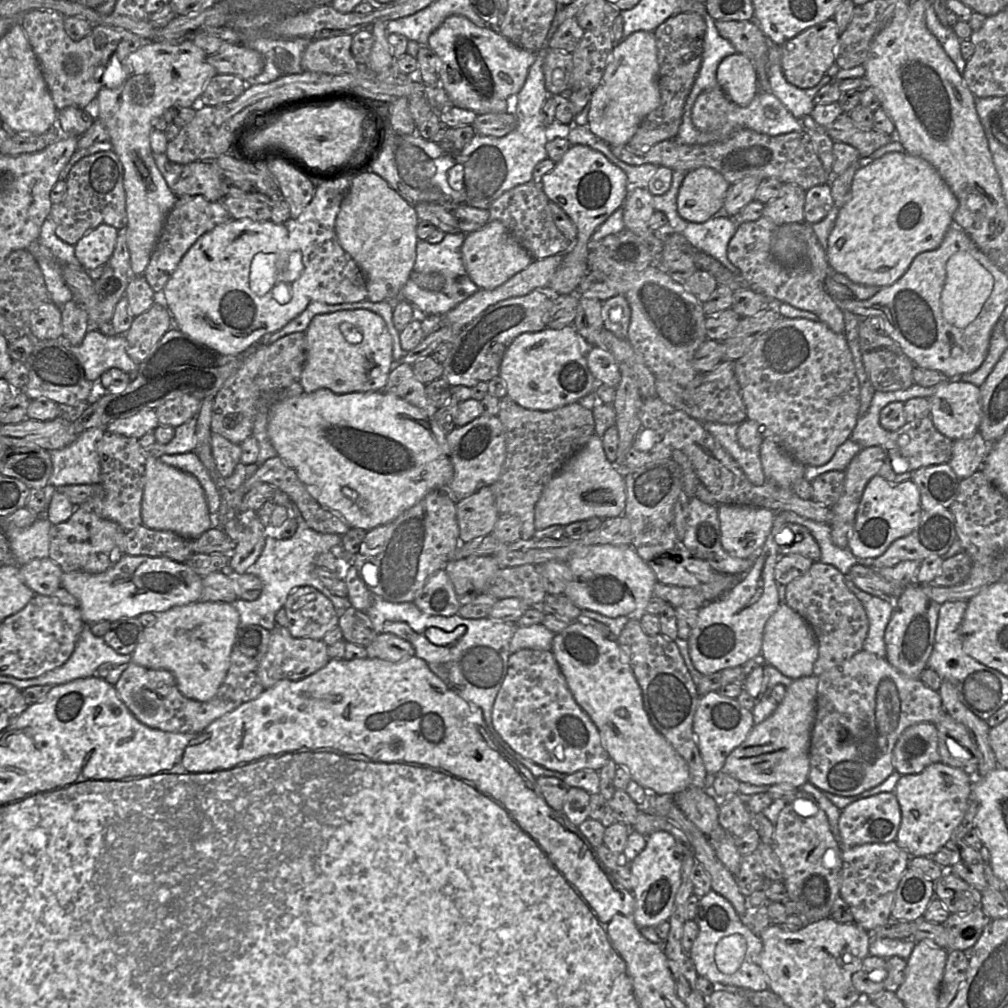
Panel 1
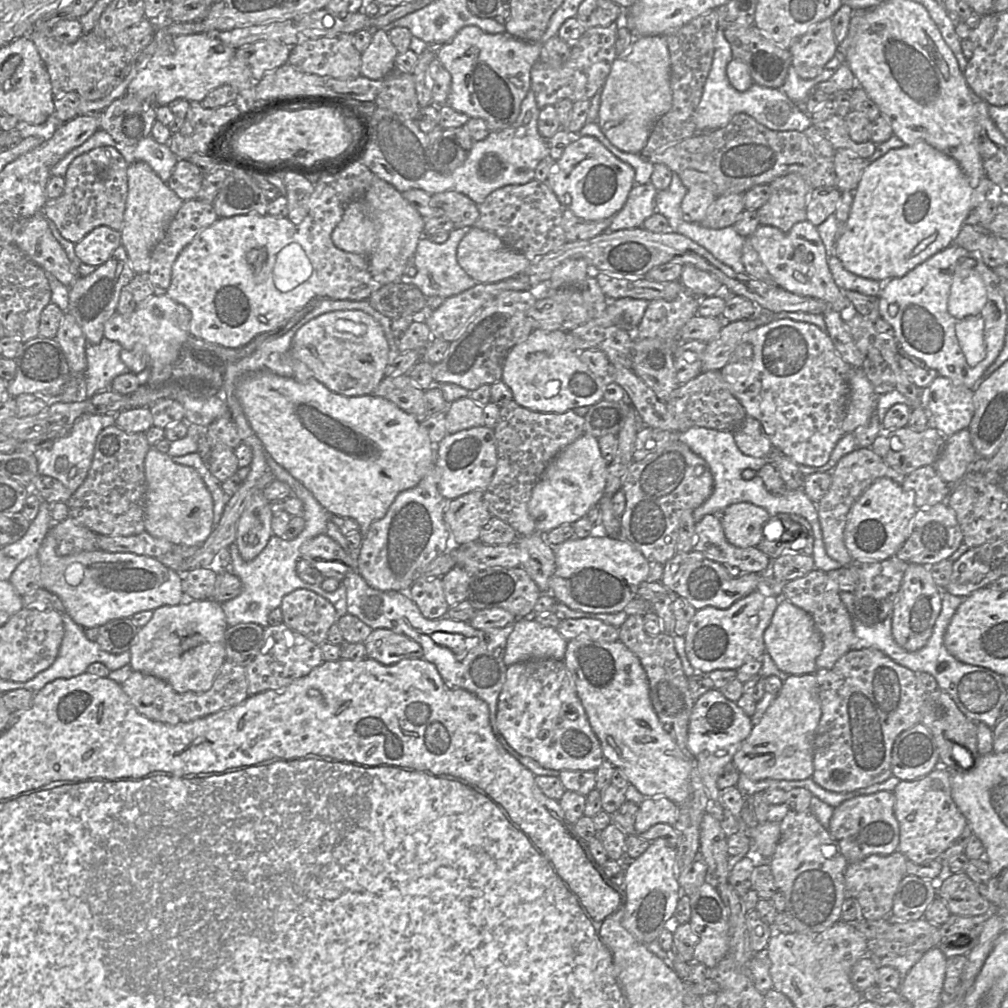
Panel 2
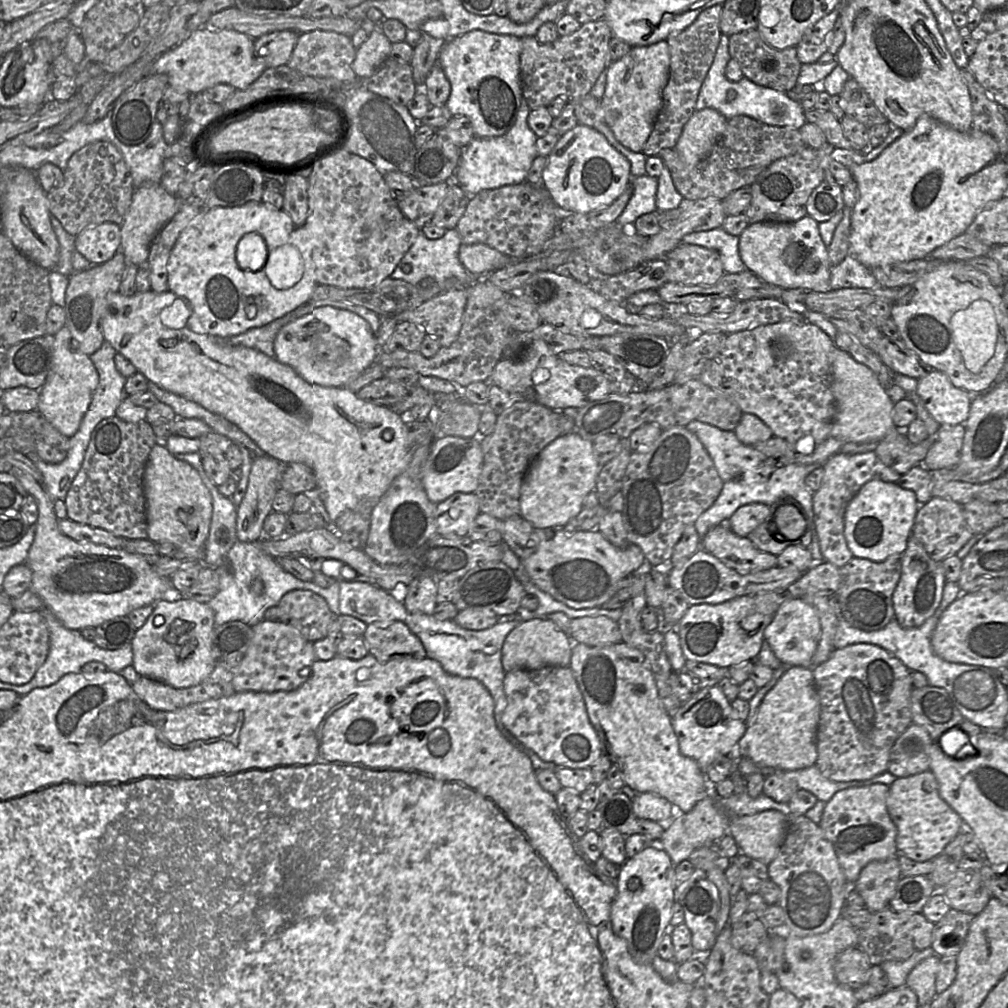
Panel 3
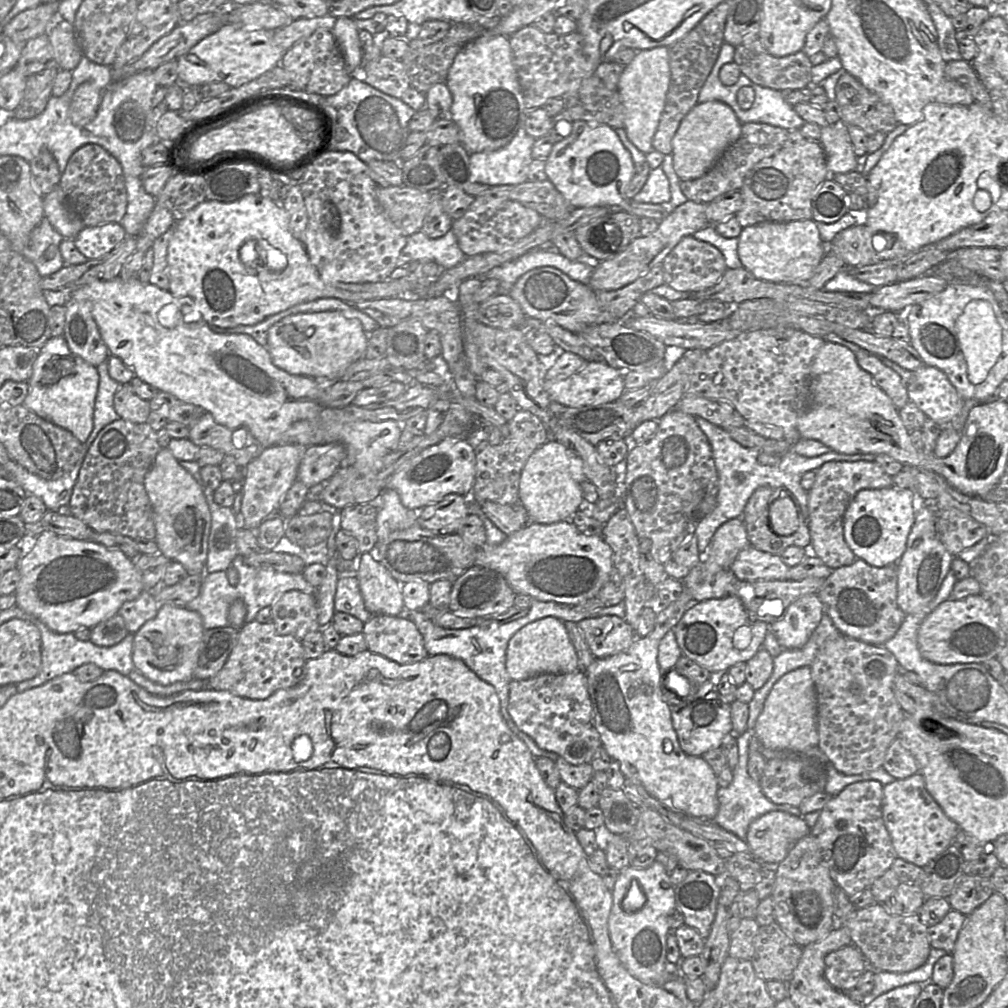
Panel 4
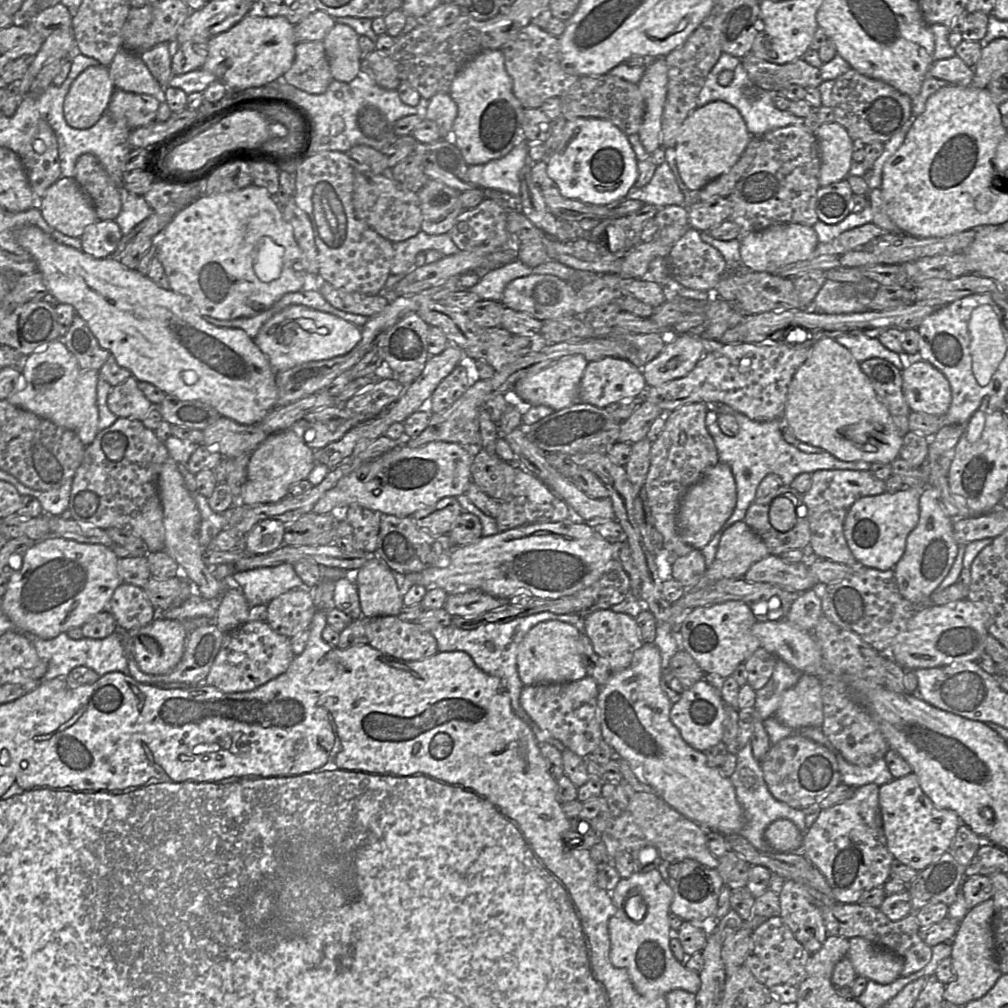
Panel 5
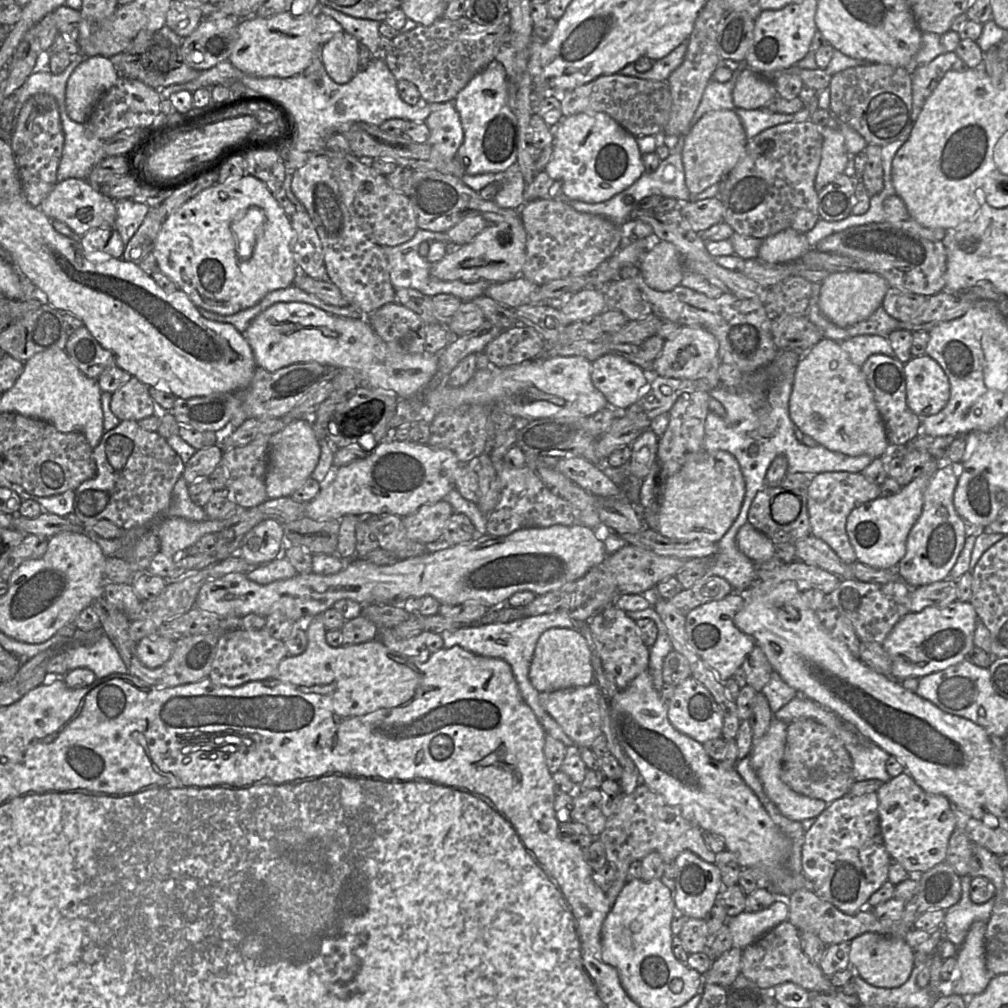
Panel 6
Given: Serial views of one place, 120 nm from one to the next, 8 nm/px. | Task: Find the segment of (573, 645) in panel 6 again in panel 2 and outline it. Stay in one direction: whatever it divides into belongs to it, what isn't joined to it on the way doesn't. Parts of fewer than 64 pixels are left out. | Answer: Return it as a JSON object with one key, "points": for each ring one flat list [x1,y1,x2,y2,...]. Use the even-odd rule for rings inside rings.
{"points":[[519,618,514,622,513,631,507,638,503,660,507,667,530,659,555,659,563,661,567,642,555,628,543,626,531,618]]}

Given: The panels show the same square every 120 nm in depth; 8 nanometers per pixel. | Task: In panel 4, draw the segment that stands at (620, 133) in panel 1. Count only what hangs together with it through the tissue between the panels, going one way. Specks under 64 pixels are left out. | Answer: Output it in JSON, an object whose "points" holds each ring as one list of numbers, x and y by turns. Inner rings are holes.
{"points":[[659,46,636,51,633,60,624,67,617,91,625,108,625,126,629,140,642,153,653,151,653,138,658,128,670,84,669,47]]}

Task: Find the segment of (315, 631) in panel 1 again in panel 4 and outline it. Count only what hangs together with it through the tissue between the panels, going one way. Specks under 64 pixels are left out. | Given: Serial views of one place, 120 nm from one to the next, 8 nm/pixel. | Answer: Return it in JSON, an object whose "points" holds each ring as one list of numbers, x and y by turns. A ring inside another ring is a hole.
{"points":[[289,590,272,607,272,622,281,635,294,636,299,641,309,633,321,629,315,594]]}

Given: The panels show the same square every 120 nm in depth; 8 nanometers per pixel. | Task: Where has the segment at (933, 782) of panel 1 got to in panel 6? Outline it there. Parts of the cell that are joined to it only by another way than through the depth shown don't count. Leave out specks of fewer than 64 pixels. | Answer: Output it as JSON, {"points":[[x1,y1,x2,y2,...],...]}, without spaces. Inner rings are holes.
{"points":[[907,772,883,783,876,793,885,847,892,860,900,863,910,878,918,878,945,861,949,839,956,829,953,805,945,796,924,791]]}

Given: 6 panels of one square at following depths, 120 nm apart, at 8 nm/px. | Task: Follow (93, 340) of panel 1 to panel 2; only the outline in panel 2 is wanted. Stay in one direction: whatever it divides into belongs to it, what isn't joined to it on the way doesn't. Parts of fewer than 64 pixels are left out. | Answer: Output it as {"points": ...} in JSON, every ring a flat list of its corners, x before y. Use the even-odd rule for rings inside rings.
{"points":[[103,337,99,344,88,344,85,348,87,367,83,373,85,399,98,392,111,390,115,377,130,372,122,362,121,344]]}

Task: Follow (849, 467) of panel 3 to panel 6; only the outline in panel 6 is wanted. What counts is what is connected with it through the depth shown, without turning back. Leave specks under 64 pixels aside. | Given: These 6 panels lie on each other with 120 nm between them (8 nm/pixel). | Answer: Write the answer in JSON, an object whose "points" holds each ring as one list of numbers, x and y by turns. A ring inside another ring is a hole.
{"points":[[824,472,810,476,806,493,811,535,828,544,844,563,853,564,857,557,846,532,847,518,857,506,878,498,880,485,866,479,861,472]]}

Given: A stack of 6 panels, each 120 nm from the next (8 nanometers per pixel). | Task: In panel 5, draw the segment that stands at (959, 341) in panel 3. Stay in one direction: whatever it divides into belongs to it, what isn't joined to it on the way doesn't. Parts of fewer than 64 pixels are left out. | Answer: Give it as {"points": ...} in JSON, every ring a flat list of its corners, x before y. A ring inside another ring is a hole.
{"points":[[981,305,973,310,968,328,971,336,970,353,973,374,980,386,986,386,1006,354,1001,322,989,305]]}

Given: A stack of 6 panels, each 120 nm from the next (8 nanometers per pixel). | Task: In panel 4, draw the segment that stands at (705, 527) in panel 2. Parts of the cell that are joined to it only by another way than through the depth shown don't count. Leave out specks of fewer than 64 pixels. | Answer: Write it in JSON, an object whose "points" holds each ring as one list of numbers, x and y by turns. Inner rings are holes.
{"points":[[750,545,742,550,730,570,740,582,786,580,789,570,779,555,762,552]]}

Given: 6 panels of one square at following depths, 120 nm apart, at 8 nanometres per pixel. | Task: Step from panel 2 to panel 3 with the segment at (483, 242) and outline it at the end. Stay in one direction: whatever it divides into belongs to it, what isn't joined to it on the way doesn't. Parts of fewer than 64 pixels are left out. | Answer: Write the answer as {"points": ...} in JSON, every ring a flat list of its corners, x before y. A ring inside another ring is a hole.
{"points":[[462,244,459,260,472,275,490,275,509,265,512,258,485,244]]}

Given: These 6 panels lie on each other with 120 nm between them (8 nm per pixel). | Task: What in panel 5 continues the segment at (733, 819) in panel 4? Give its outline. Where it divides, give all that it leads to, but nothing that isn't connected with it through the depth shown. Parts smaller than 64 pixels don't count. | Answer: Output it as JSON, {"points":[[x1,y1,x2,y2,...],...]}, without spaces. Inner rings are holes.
{"points":[[749,742,744,747,740,748,736,755,736,767,729,778,735,788,737,800,742,807,745,817,745,824,740,831,740,835,746,838,758,851,769,853,772,850,764,839,764,831,773,821,788,819,804,833,807,830,805,825,806,815,802,810,798,810,777,800,771,794,764,780,761,763,753,756,751,743]]}

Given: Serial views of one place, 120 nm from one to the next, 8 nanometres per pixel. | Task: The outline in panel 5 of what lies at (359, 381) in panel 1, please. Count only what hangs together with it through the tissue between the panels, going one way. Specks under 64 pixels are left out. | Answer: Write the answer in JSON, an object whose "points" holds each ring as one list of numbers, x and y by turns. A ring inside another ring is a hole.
{"points":[[290,305,267,320,253,340,277,372,303,363,345,355,361,339,361,328,349,321,304,305]]}

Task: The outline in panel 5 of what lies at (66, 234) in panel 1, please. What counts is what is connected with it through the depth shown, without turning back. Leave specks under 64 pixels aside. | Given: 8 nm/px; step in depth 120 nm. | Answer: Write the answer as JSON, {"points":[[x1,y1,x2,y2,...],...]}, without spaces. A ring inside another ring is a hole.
{"points":[[82,154,75,165,74,179,93,202,98,220,115,220,122,202,114,182,92,154]]}

